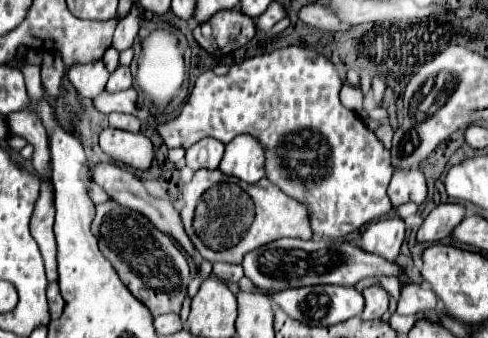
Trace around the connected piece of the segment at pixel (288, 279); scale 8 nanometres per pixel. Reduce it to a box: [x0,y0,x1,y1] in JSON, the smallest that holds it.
[243,238,403,290]

